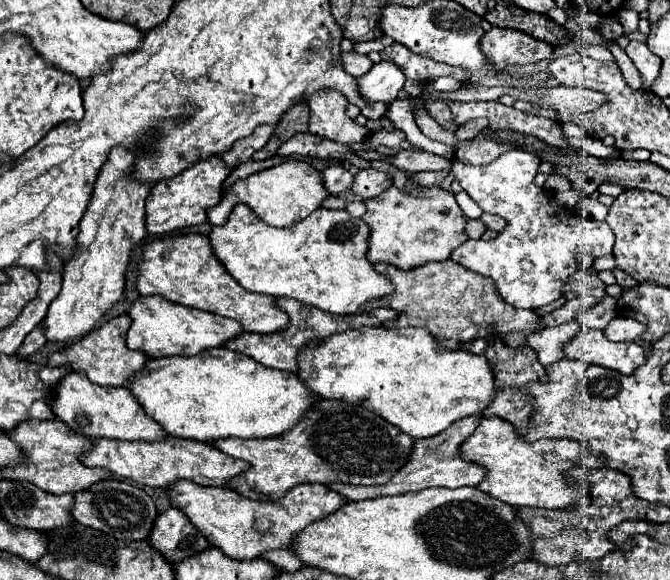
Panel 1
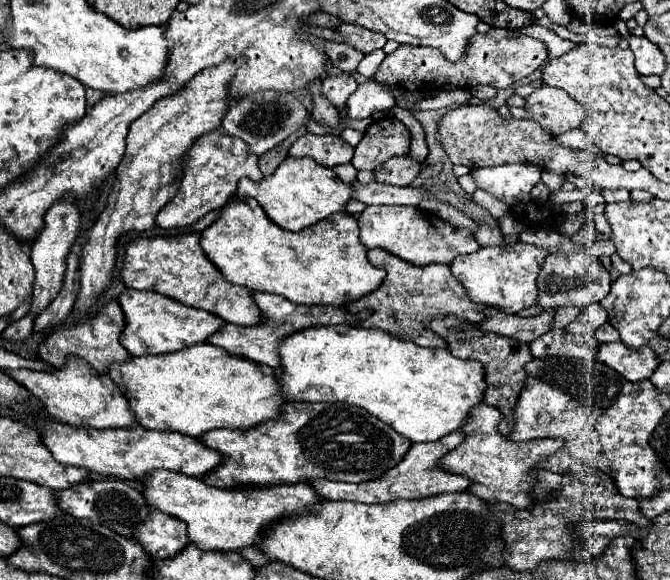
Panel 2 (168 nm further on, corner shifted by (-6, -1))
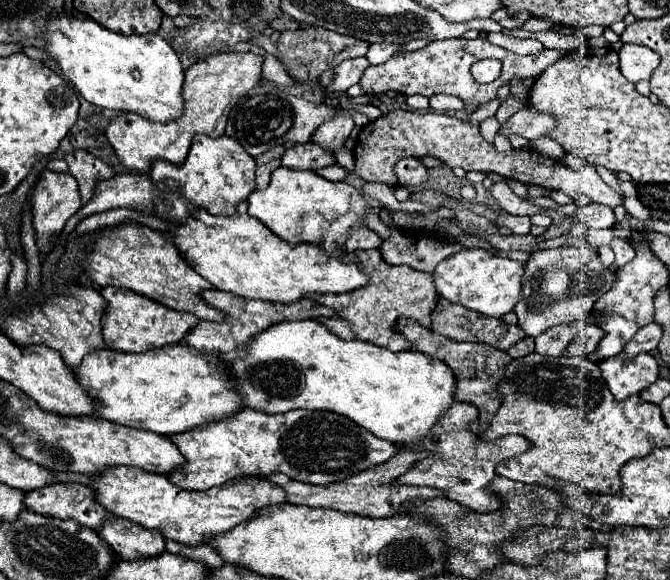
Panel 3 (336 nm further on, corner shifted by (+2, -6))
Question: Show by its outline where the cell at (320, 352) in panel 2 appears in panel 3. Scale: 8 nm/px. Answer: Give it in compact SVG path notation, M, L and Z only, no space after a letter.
M316 320L278 322L276 326L262 330L256 338L252 338L248 354L240 358L240 362L226 364L226 368L234 378L240 396L244 396L246 408L254 408L264 414L284 414L296 408L328 410L342 414L378 438L396 444L422 440L448 406L452 406L456 388L454 372L440 360L416 350L390 352L364 340L342 340Z

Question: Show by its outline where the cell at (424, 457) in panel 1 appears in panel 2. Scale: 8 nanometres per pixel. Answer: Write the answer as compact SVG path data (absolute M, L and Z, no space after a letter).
M458 429L440 441L432 443L414 443L410 451L404 455L404 461L384 473L384 477L374 479L374 481L364 481L358 485L352 483L338 483L338 481L328 481L328 479L314 479L310 485L318 491L320 497L324 499L346 499L346 501L360 501L360 503L388 503L394 499L422 499L438 493L456 493L456 491L466 491L470 487L470 481L466 475L456 475L448 473L438 465L438 459L458 447L464 441L464 431Z

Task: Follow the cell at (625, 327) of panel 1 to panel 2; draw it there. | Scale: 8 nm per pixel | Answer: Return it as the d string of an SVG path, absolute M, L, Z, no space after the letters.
M606 323L604 327L596 329L596 339L598 341L616 341L616 339L620 339L620 333L610 323Z

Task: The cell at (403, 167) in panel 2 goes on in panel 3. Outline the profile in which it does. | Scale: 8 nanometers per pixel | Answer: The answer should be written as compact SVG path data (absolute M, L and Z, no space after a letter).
M404 158L396 164L396 176L400 186L420 186L428 180L428 168L420 158Z

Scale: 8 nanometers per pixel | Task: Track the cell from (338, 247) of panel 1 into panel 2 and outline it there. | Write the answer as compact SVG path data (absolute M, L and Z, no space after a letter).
M232 199L224 209L222 215L206 229L202 231L200 245L208 259L220 269L220 273L236 285L248 287L250 291L266 291L266 293L278 293L286 297L292 303L302 305L334 305L344 307L348 303L354 303L362 299L364 295L376 291L378 285L382 285L386 271L370 265L366 259L366 247L360 243L358 237L358 221L348 213L336 213L332 219L318 221L312 227L306 227L298 233L284 231L276 223L272 223L260 205L256 201L242 201Z

